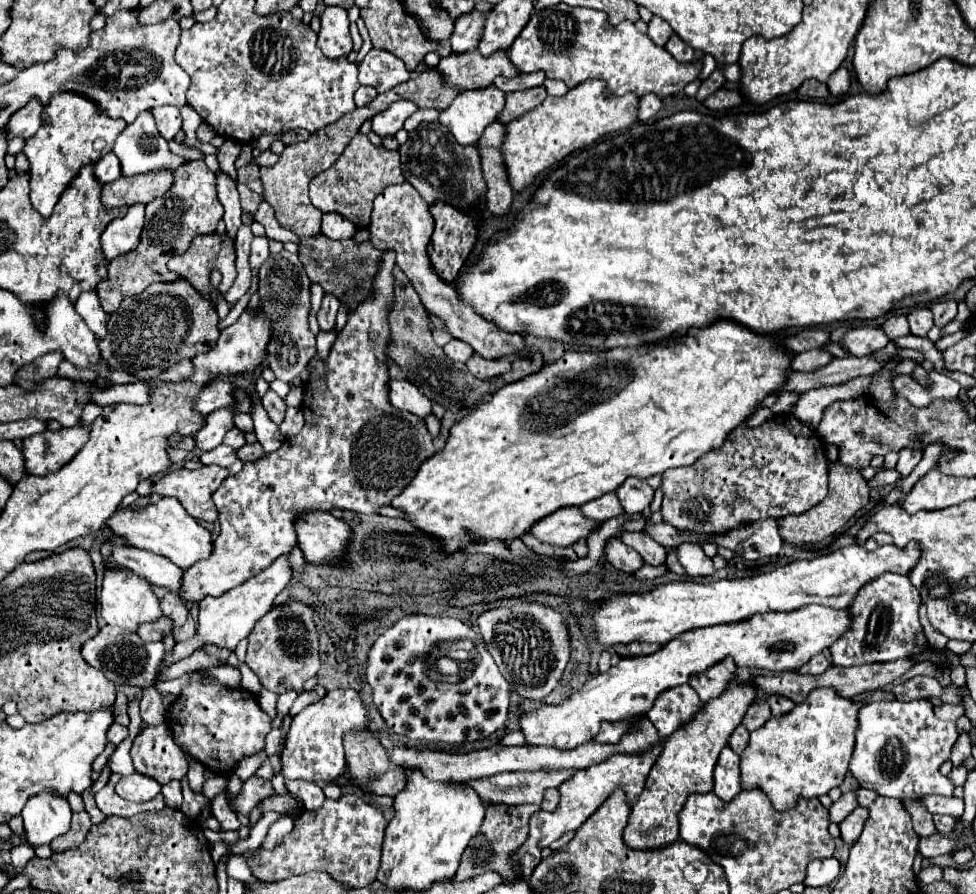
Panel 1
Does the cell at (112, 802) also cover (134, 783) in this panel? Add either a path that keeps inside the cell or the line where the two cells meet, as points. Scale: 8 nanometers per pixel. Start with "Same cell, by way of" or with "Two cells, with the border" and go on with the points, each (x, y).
Two cells, with the border (116, 785), (115, 792), (118, 792), (119, 796), (131, 802), (148, 802), (161, 793)

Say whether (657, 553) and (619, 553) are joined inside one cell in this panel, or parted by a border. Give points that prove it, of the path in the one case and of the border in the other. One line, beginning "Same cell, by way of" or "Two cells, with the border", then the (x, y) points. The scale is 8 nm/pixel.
Two cells, with the border (620, 537), (625, 544), (628, 544), (629, 546), (631, 546), (631, 548), (634, 548), (637, 552), (639, 552), (639, 554), (643, 557), (644, 563)

